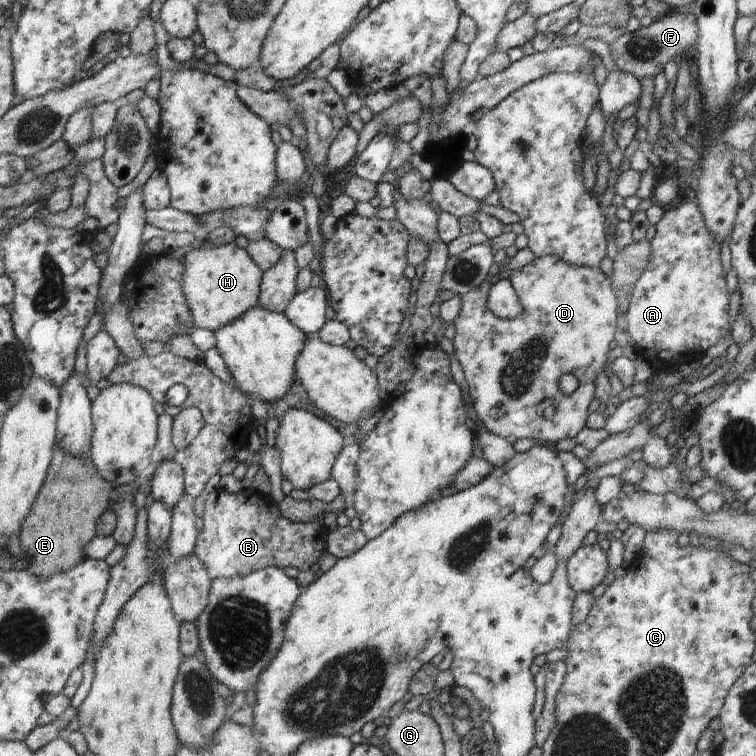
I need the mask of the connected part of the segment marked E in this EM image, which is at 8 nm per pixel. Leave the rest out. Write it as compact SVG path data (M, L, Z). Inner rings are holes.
M56 443L47 478L86 478L86 480L44 479L36 498L36 512L27 514L19 541L24 570L40 579L49 579L56 573L66 572L86 558L84 547L97 536L96 523L109 509L109 494L113 484L104 480L90 461L68 455Z

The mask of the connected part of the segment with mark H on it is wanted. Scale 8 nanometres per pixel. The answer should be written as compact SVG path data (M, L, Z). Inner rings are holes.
M195 242L182 258L185 271L181 291L193 316L193 326L213 333L259 306L259 290L263 272L235 242L215 247Z

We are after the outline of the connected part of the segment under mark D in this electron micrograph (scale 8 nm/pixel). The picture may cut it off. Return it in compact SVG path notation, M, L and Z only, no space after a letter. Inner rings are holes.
M552 255L535 257L520 269L501 268L480 288L461 295L461 301L460 314L454 319L456 334L452 342L469 386L473 409L488 432L512 444L521 438L535 438L538 444L551 447L558 440L574 438L586 427L588 406L595 398L596 379L608 370L614 355L608 346L616 337L618 306L610 278L599 268L572 266ZM502 278L510 280L524 307L524 313L518 318L496 317L486 305L490 287ZM563 374L572 374L578 380L578 388L569 396L558 387Z

